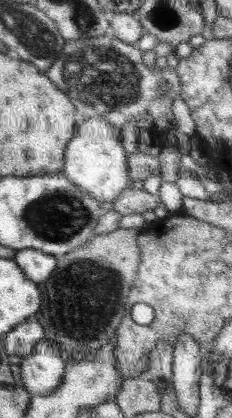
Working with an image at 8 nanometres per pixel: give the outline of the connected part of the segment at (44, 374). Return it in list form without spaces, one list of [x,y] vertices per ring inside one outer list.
[[[35,348],[19,365],[22,371],[20,383],[31,397],[53,394],[53,390],[61,386],[66,370],[66,363],[57,350],[37,353]]]

